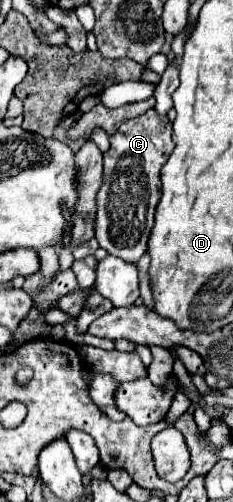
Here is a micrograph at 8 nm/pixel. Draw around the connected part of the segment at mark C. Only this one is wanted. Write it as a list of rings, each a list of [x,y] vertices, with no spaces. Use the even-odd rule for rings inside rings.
[[[154,109],[122,123],[110,137],[110,149],[104,153],[104,179],[98,191],[96,239],[110,255],[136,263],[148,249],[150,231],[154,227],[154,211],[160,201],[160,169],[174,151],[172,123]]]

